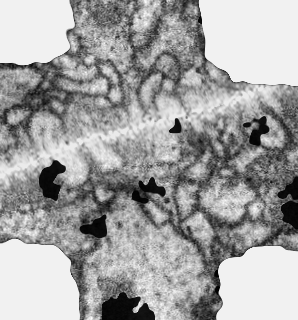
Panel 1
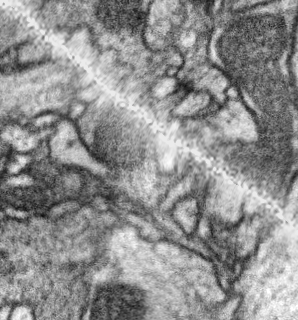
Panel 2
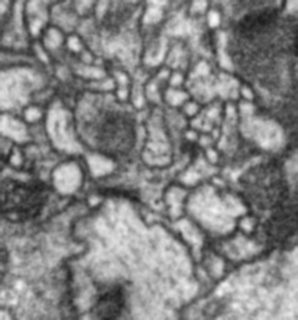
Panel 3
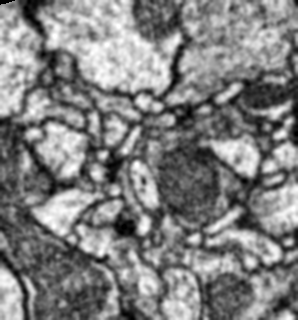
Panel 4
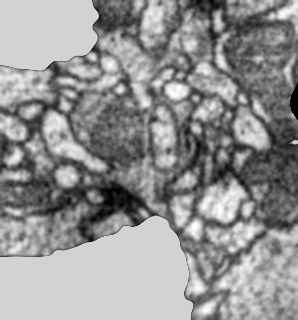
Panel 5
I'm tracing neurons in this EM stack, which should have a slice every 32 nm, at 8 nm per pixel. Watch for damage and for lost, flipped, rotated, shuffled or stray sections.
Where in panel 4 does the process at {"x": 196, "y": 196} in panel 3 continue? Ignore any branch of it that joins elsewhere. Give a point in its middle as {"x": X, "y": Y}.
{"x": 61, "y": 154}

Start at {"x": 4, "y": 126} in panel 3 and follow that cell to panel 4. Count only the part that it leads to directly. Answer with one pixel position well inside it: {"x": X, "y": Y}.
{"x": 288, "y": 155}

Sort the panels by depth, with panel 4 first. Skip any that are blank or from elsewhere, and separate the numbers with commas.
4, 2, 5, 1, 3

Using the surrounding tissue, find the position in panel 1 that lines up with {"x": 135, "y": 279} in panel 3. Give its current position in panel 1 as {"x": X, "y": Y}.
{"x": 138, "y": 280}

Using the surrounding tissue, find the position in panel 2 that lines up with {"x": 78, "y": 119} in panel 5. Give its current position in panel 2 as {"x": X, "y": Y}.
{"x": 86, "y": 121}

